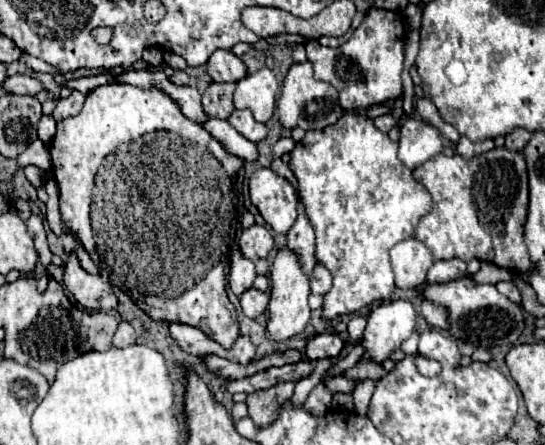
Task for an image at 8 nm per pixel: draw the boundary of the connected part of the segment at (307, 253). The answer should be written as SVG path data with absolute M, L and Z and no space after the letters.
M299 204L299 218L287 234L287 248L297 254L301 268L305 270L307 276L311 276L313 266L317 264L317 260L315 260L315 234L313 234L313 228L311 228L307 216L305 216L303 204Z

